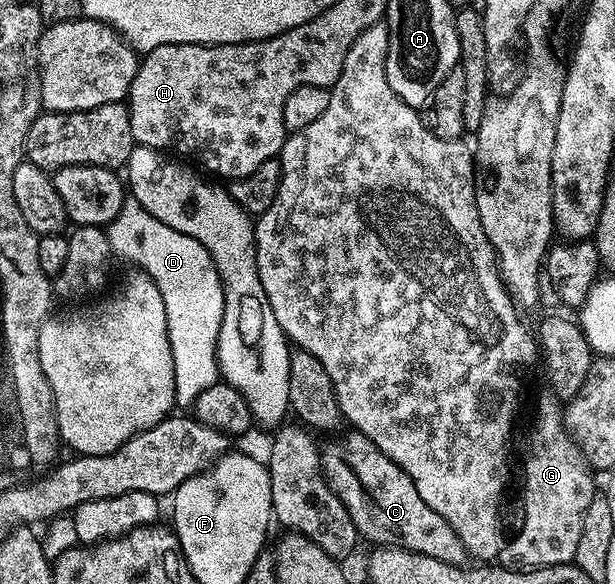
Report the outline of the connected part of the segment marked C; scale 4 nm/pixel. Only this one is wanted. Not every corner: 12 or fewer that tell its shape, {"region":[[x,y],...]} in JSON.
{"region":[[351,431],[322,458],[360,538],[462,566],[457,531]]}

